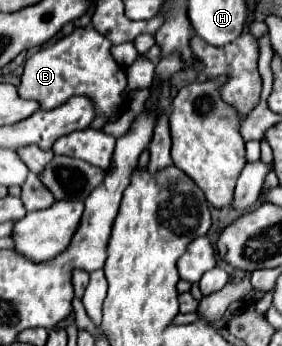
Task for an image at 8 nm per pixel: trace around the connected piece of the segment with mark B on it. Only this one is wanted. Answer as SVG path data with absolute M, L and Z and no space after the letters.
M92 27L75 28L71 34L41 48L25 62L19 96L39 100L41 110L53 110L65 104L71 96L87 96L95 106L95 116L115 122L127 106L123 96L127 88L127 76L125 70L113 60L109 48L111 42Z

